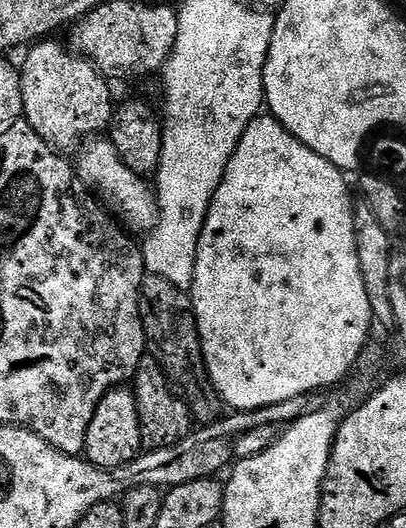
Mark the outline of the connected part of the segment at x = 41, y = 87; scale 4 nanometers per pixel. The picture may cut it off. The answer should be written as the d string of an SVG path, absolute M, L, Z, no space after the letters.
M55 40L36 41L26 51L27 59L23 62L22 117L38 134L44 136L91 134L102 126L104 129L113 117L108 79L86 58L74 53L71 55L65 47L51 41Z

